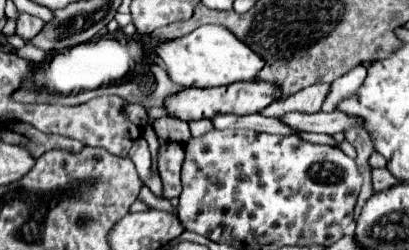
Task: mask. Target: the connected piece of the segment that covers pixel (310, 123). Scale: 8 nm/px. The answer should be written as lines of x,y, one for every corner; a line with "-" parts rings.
332,111
332,113
286,113
280,117
284,125
290,125
290,129
294,131
302,131
302,133
328,133
328,135
334,135
342,129
348,129
348,127
358,127
362,125
362,121
358,117
350,117
346,113
340,113
340,111

